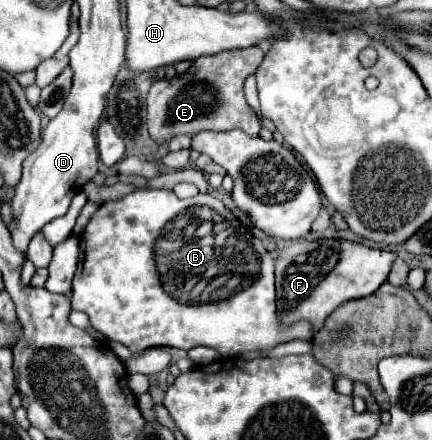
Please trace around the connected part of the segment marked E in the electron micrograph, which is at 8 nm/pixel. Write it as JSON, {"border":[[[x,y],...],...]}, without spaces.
{"border":[[[260,47],[222,51],[210,57],[198,57],[184,75],[176,75],[170,81],[156,81],[146,99],[150,137],[156,143],[164,143],[180,133],[196,135],[204,129],[230,131],[236,127],[256,137],[260,131],[260,119],[244,99],[244,81],[258,69],[262,59],[264,53]]]}

